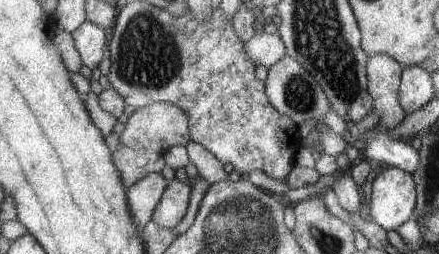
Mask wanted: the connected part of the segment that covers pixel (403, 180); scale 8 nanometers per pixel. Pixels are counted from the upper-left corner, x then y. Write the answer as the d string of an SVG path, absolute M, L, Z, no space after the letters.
M384 166L373 181L368 217L385 230L397 230L413 218L418 203L416 180L397 167Z

